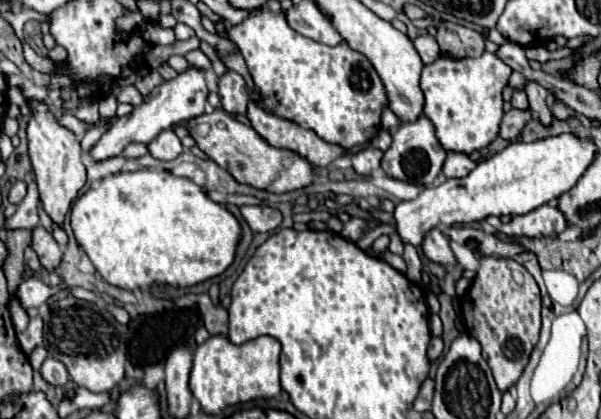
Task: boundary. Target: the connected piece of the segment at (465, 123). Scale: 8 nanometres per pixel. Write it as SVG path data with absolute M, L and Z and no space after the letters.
M491 52L479 58L451 58L439 56L421 72L421 90L425 94L423 114L433 122L437 140L449 152L481 150L489 146L497 134L503 118L501 90L509 82L511 68Z

